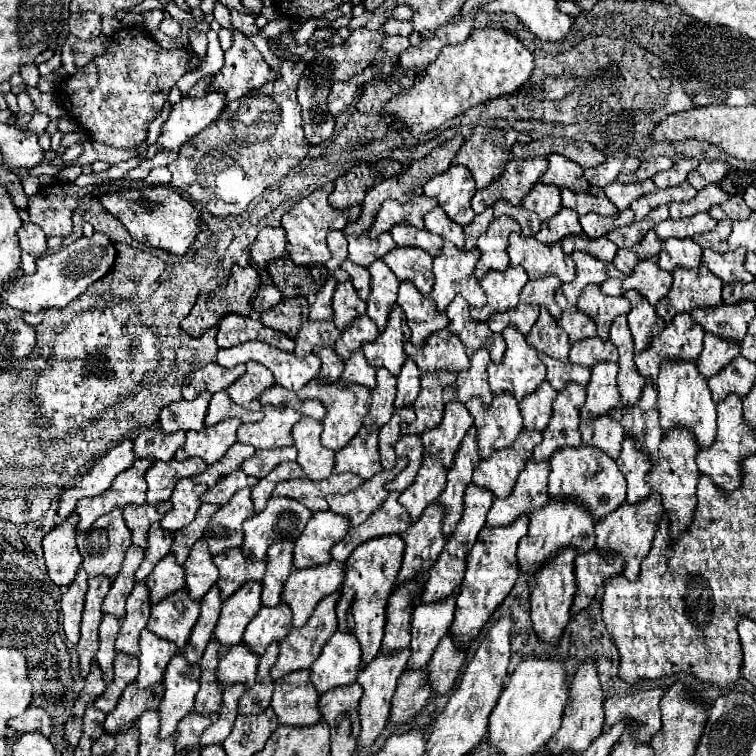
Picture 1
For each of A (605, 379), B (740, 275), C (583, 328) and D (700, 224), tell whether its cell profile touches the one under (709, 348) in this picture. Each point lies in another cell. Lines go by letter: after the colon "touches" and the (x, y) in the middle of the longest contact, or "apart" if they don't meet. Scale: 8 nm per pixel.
A: apart
B: apart
C: apart
D: apart

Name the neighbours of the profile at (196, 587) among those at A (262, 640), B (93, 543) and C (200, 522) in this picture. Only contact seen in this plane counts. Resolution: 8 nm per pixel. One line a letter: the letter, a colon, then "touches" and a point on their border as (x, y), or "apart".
A: apart
B: apart
C: touches (190, 550)

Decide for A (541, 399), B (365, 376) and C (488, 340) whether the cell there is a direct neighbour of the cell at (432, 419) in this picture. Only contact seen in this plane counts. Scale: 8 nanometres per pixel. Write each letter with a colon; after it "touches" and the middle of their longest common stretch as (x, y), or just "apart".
A: apart
B: apart
C: apart

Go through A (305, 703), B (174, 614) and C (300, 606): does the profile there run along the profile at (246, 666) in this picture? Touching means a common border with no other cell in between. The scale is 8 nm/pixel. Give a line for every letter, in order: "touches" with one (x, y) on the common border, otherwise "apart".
A: apart
B: apart
C: apart

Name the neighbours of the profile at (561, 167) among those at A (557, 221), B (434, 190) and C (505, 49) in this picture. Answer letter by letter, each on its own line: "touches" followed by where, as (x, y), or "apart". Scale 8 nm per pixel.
A: apart
B: apart
C: apart

